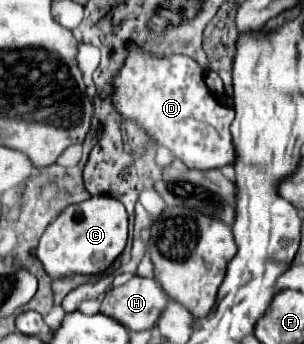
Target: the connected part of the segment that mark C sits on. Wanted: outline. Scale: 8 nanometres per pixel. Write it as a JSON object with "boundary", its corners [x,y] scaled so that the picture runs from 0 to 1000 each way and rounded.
{"boundary":[[[303,570],[263,593],[230,593],[158,651],[125,709],[125,750],[171,808],[230,797],[316,797],[349,785],[408,727],[421,698],[421,622],[401,587],[362,570]]]}

